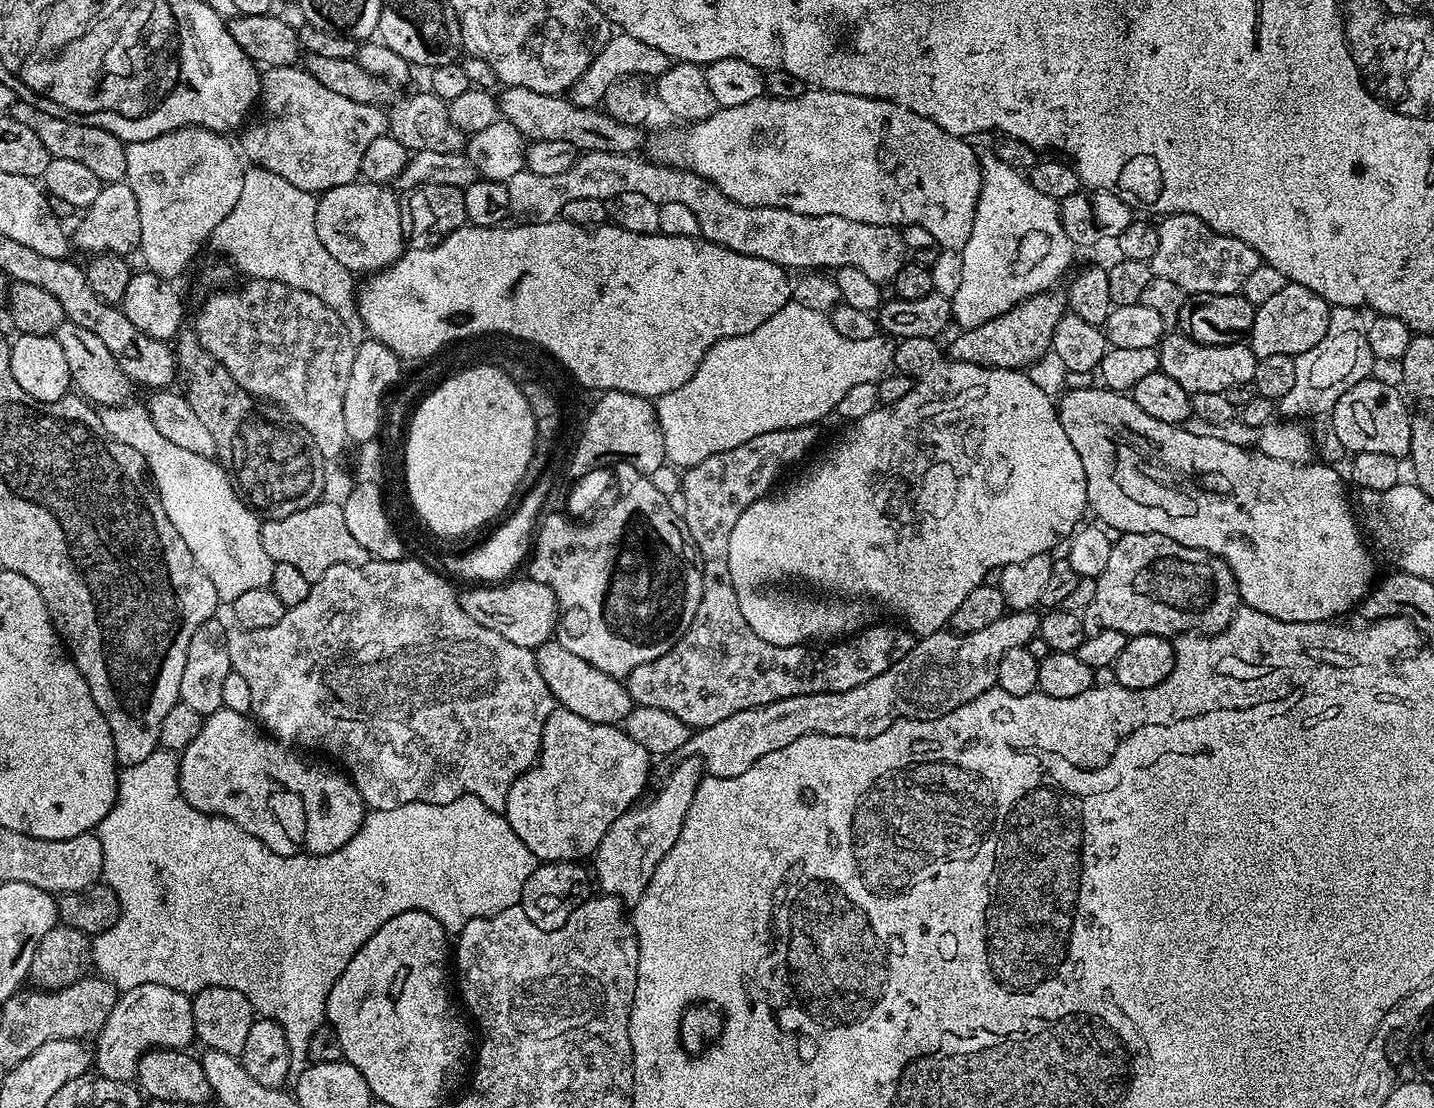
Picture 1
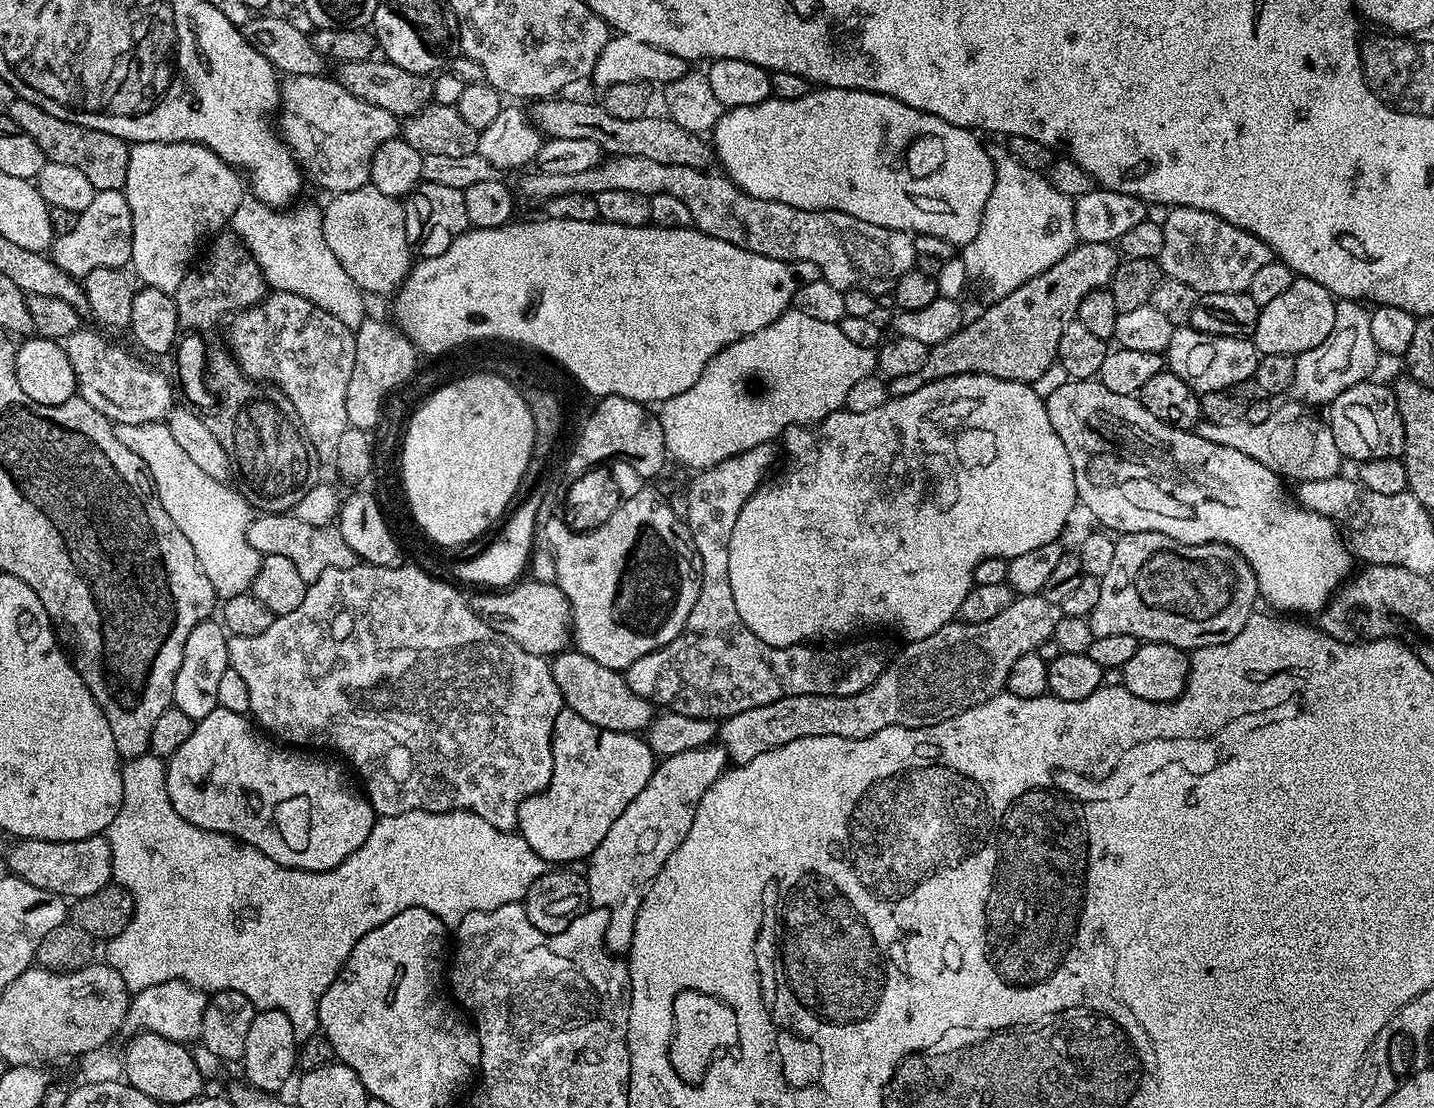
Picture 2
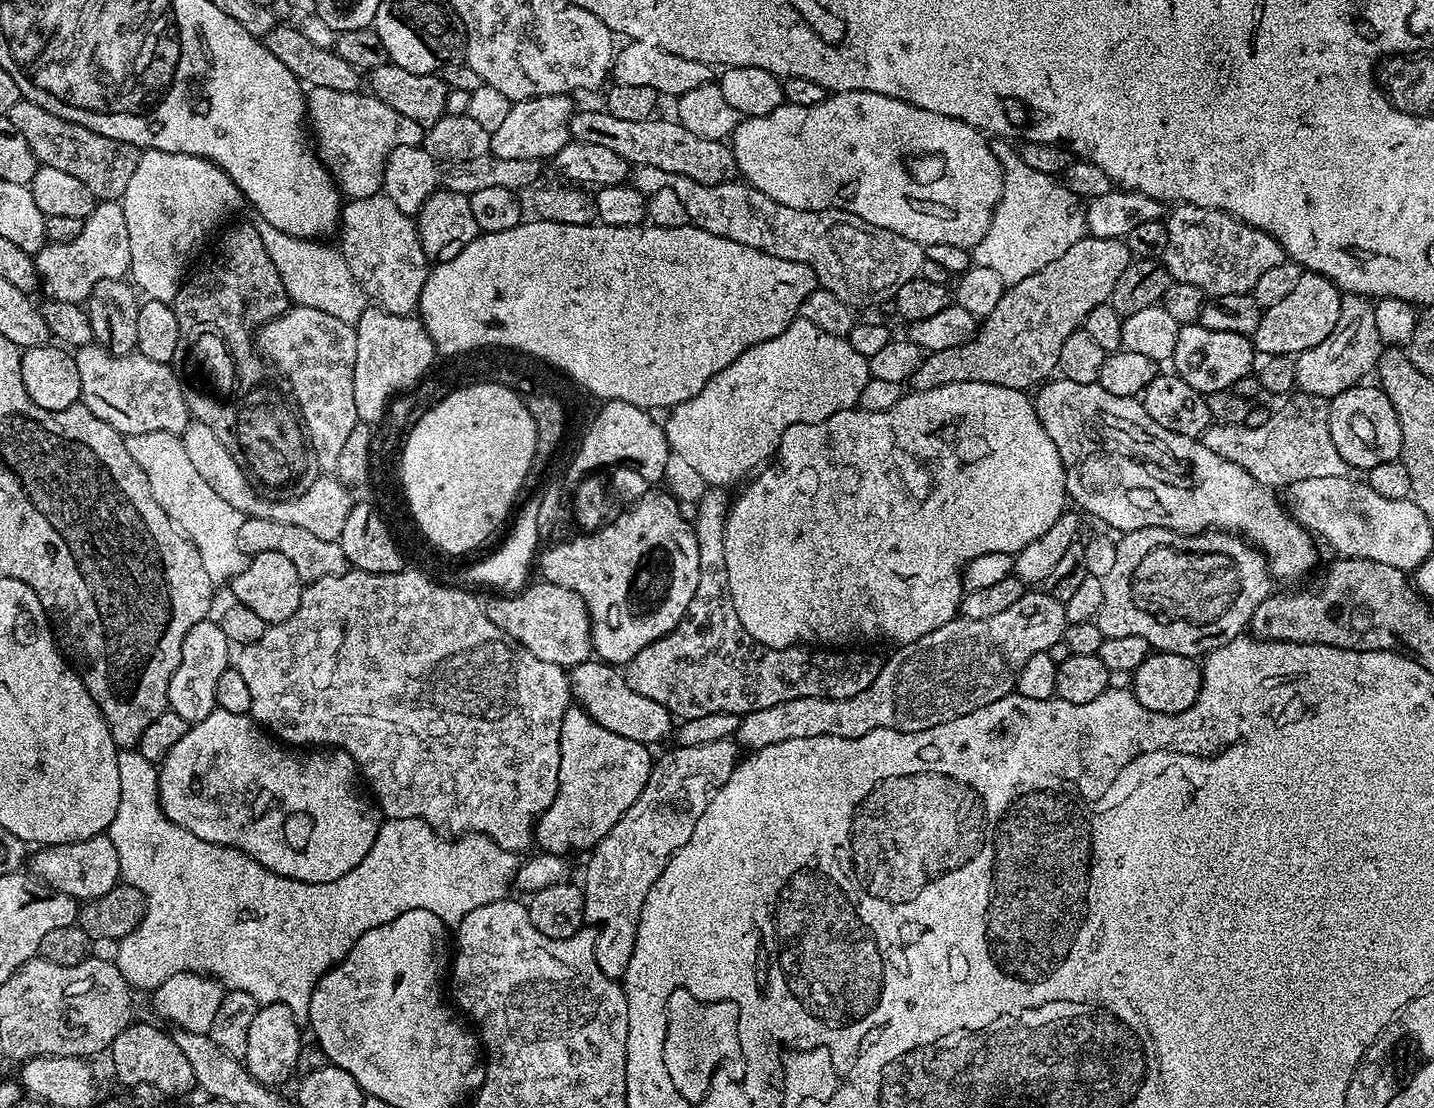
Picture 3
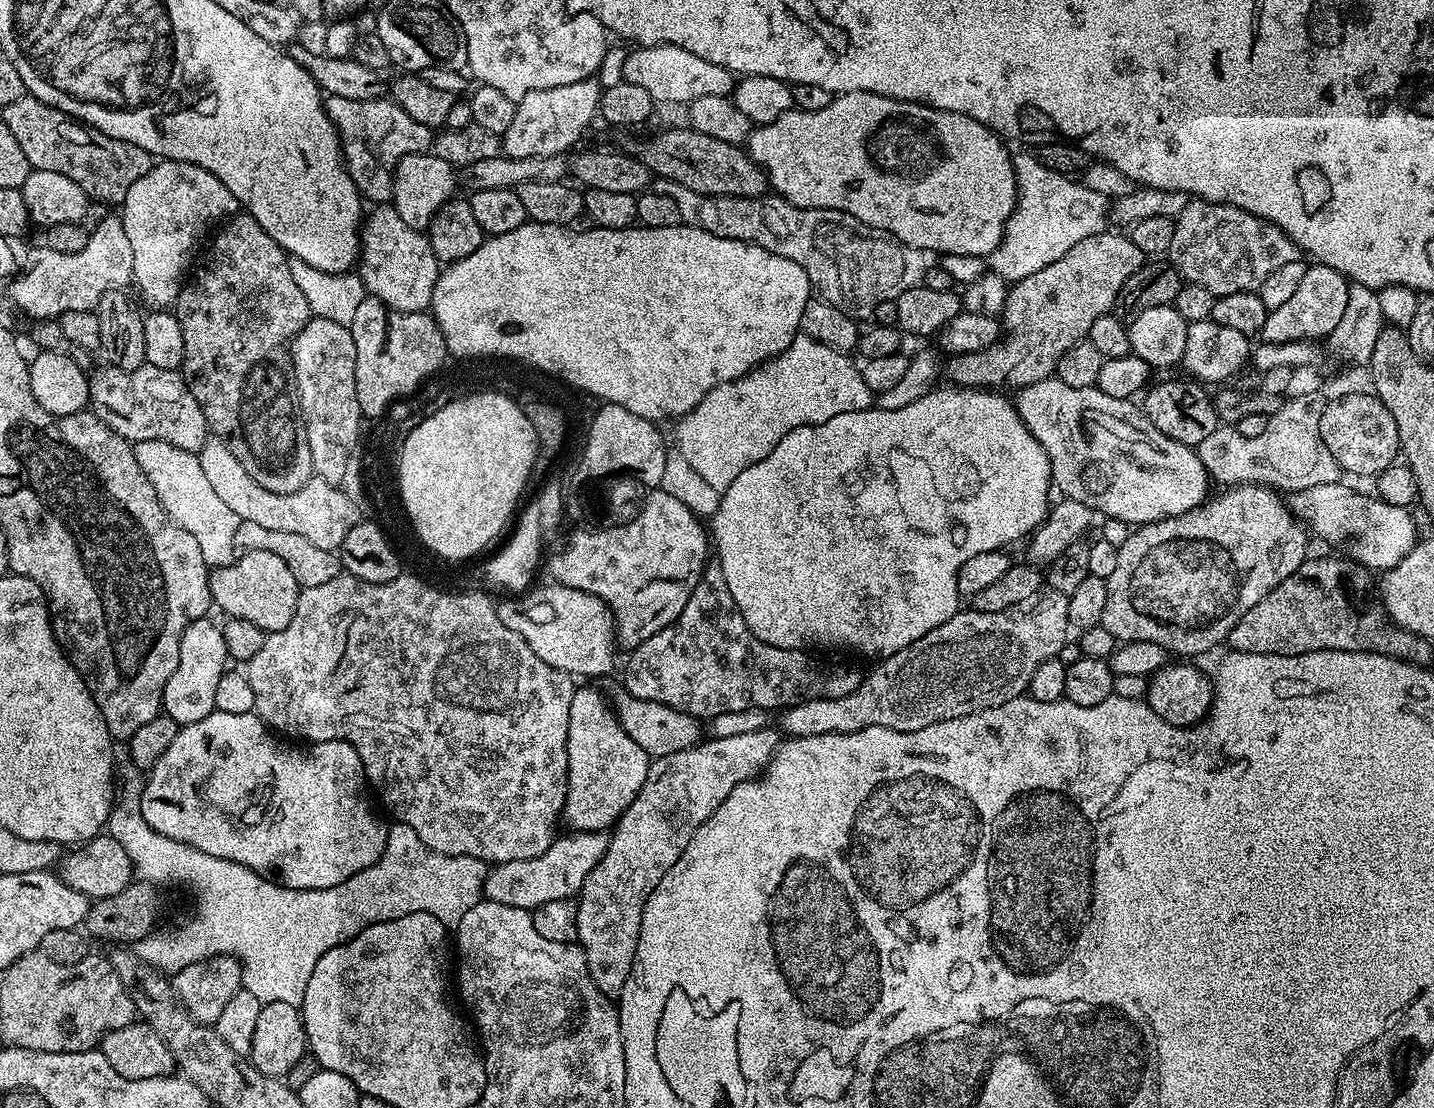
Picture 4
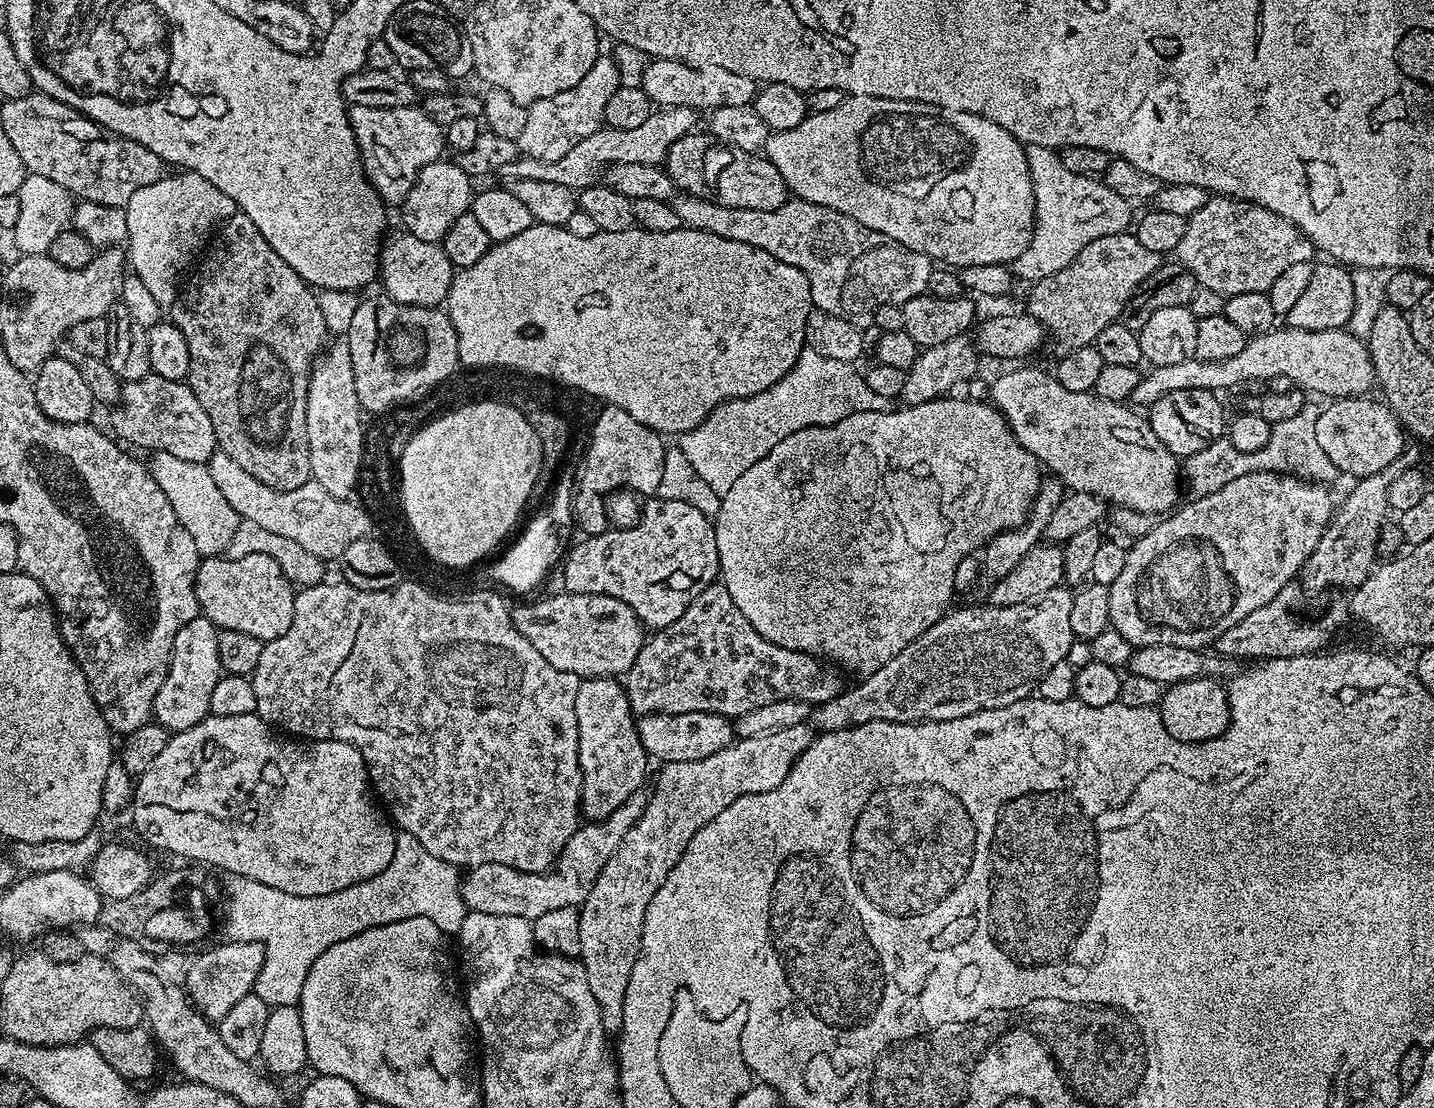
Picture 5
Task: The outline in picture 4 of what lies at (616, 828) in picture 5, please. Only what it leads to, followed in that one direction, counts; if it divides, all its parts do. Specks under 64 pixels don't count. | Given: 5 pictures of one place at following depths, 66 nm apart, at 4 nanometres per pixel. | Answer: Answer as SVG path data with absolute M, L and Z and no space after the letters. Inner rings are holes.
M605 831L570 832L567 835L553 840L546 853L537 858L496 864L484 880L483 895L503 905L518 906L531 912L546 902L569 900L579 895L591 870L603 858L609 835Z

